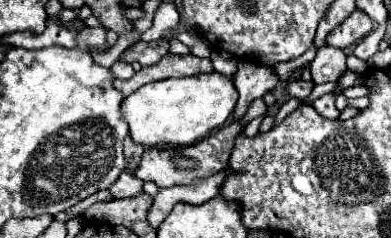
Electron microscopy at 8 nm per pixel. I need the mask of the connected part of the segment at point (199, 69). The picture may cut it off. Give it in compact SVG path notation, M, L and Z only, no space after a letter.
M165 55L157 65L151 67L143 67L139 73L135 73L129 81L115 81L115 87L127 97L133 91L137 91L141 85L145 83L153 83L153 81L161 81L161 79L169 79L169 77L185 77L185 75L201 75L201 73L209 73L213 71L211 59L201 59L201 57L193 57L187 55L183 57L187 61L187 65L183 61L177 61L173 55Z

